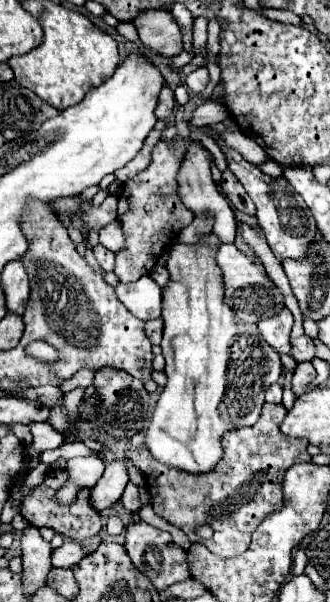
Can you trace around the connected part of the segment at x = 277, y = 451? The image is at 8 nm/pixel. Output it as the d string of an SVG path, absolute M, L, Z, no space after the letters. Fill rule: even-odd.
M264 404L262 414L254 426L244 426L222 436L222 460L206 474L190 474L178 468L160 464L150 456L146 446L132 448L126 444L124 458L146 474L146 488L154 496L154 512L166 522L178 526L190 542L204 544L210 552L230 558L242 554L250 546L250 536L262 522L262 516L278 510L282 504L282 476L286 468L310 460L306 452L308 440L284 436L278 424L284 420L286 408L282 404ZM208 524L214 530L210 540L196 536L196 528Z

